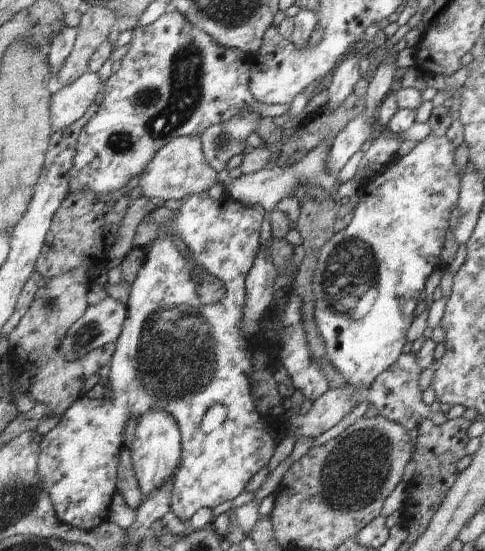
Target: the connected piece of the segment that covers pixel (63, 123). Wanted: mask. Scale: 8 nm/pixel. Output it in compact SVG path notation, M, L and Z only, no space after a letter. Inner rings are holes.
M88 72L53 93L49 108L52 132L62 130L82 118L102 90L103 82L98 73Z

